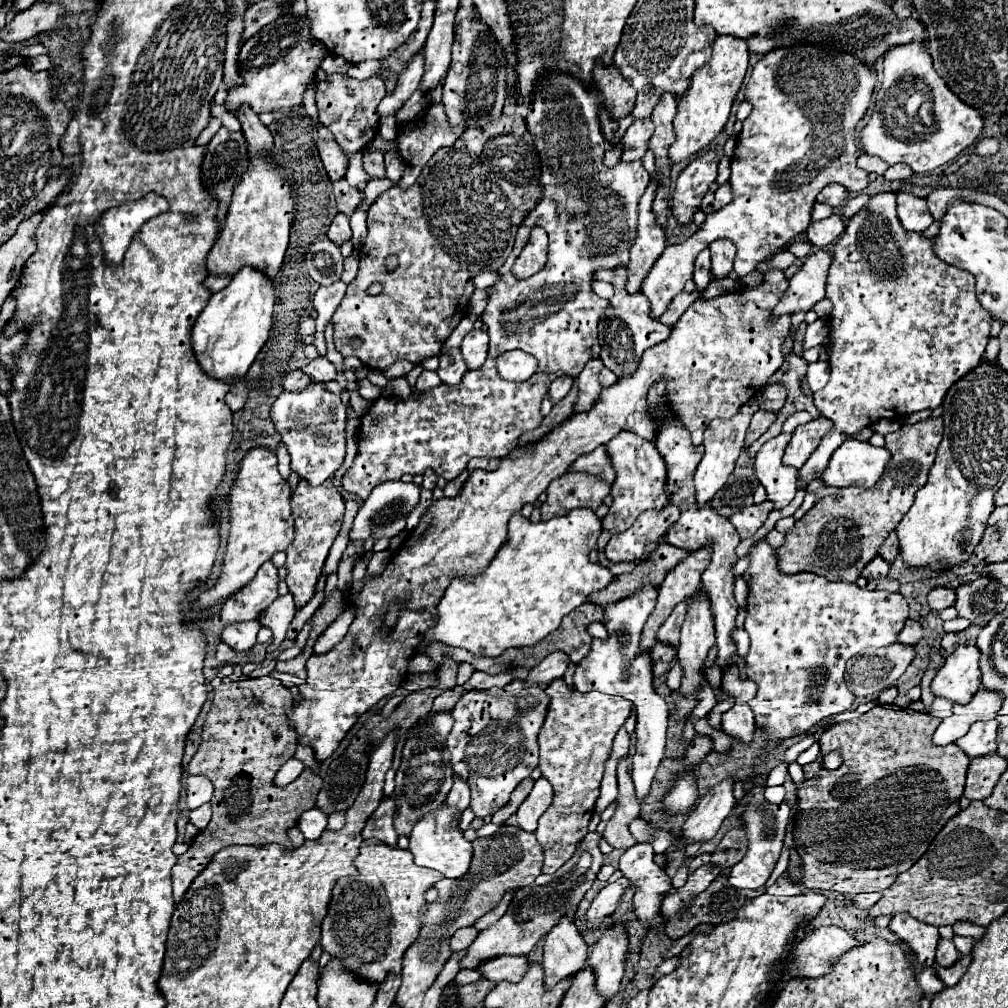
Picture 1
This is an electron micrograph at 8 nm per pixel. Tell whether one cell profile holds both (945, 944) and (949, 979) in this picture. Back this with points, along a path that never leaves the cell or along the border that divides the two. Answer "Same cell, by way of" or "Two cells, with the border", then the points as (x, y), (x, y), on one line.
Two cells, with the border (935, 964), (938, 964), (940, 967), (951, 967), (962, 956)

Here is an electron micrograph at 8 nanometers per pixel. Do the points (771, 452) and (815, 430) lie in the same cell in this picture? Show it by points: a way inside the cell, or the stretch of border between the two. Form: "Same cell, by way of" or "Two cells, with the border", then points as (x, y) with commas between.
Two cells, with the border (791, 434), (791, 441), (789, 442), (788, 448), (785, 450), (782, 463), (784, 463), (784, 465), (796, 468), (798, 471)

